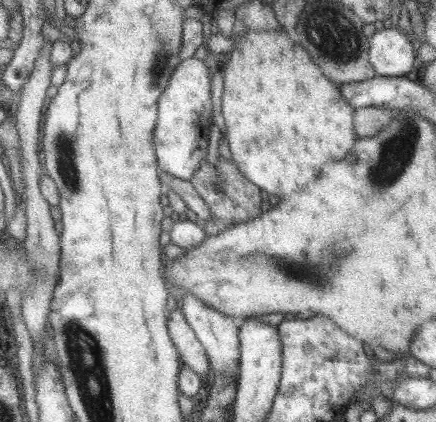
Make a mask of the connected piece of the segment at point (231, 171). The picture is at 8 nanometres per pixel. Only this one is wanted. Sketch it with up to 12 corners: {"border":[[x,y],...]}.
{"border":[[232,159],[189,181],[211,211],[207,236],[262,214],[261,190]]}

